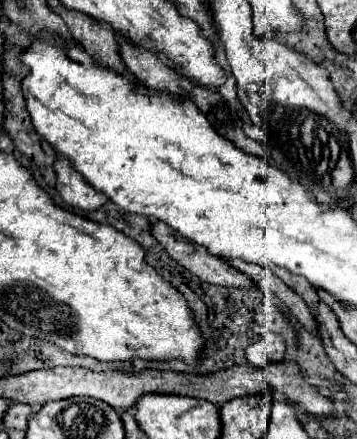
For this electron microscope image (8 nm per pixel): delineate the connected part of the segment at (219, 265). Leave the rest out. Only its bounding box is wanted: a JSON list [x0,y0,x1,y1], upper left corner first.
[150,220,256,288]

